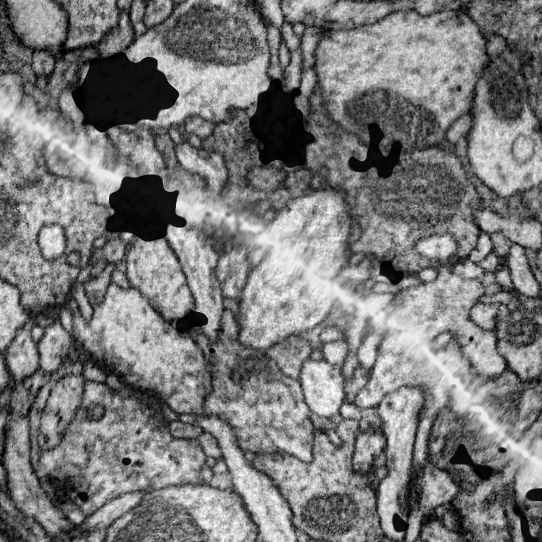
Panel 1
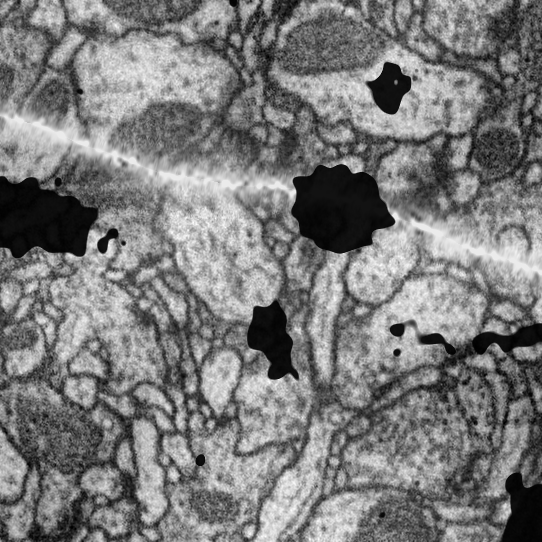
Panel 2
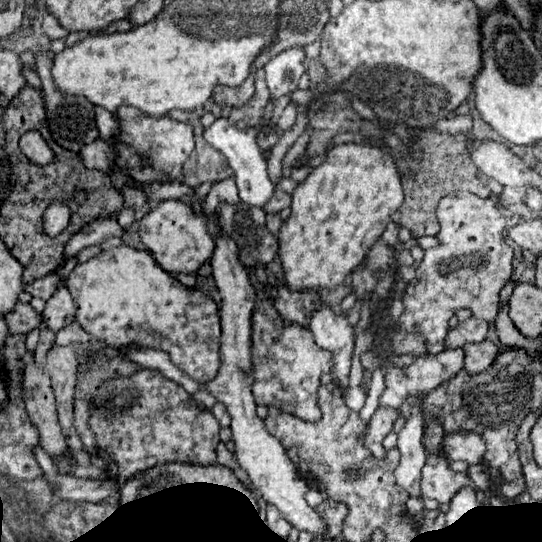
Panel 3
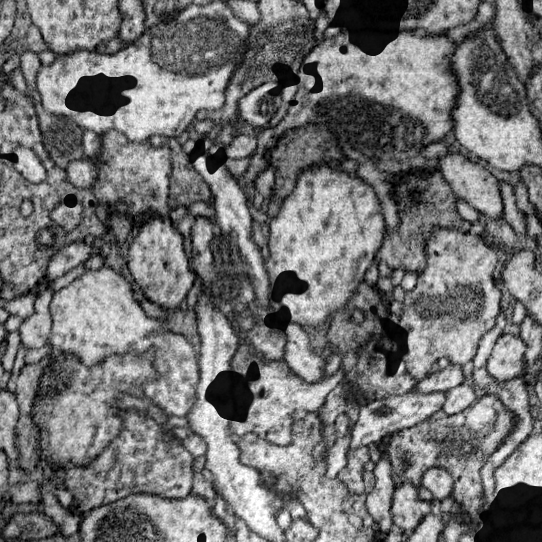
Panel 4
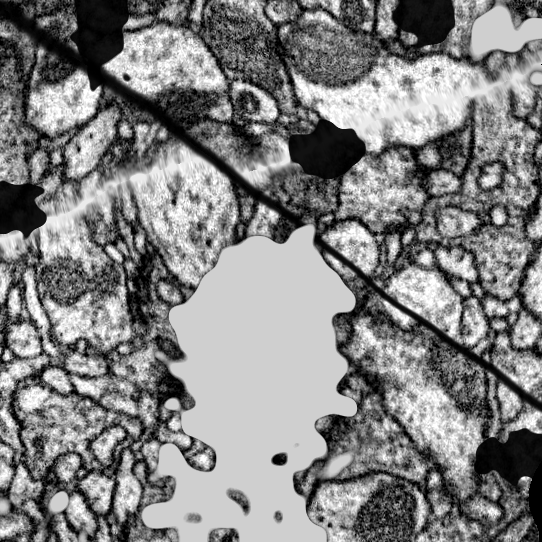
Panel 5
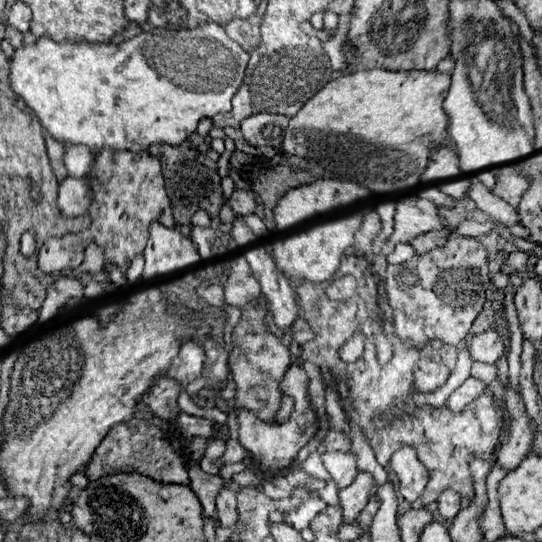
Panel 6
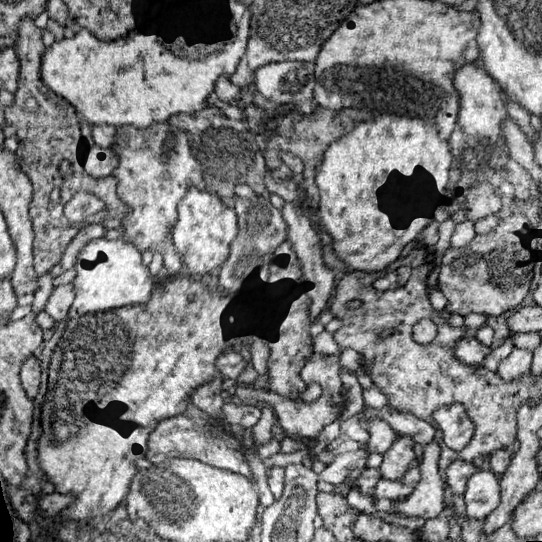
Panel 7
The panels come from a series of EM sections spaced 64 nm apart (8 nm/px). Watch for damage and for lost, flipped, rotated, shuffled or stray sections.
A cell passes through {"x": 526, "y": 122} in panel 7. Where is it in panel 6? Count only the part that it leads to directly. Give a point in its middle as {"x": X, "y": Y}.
{"x": 488, "y": 179}

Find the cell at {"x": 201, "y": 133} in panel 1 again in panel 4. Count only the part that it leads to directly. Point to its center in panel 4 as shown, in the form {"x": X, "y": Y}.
{"x": 279, "y": 42}

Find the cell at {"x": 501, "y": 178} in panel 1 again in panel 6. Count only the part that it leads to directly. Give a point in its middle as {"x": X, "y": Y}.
{"x": 492, "y": 119}

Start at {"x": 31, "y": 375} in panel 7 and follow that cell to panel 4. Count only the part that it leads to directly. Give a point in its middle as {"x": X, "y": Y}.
{"x": 3, "y": 423}

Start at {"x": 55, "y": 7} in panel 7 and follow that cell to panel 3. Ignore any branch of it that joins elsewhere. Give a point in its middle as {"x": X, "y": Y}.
{"x": 51, "y": 27}

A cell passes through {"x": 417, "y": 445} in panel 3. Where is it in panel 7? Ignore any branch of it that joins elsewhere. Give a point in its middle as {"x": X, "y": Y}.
{"x": 425, "y": 502}

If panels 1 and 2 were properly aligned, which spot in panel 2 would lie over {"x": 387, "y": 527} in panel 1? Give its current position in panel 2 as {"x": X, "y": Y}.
{"x": 157, "y": 516}

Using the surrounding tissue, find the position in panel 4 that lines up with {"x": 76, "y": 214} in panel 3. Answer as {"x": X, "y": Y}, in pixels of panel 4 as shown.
{"x": 65, "y": 233}

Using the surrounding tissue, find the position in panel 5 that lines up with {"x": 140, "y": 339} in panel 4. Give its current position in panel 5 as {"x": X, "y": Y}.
{"x": 374, "y": 315}

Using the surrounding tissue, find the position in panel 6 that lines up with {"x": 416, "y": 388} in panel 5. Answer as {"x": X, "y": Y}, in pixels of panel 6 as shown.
{"x": 89, "y": 396}

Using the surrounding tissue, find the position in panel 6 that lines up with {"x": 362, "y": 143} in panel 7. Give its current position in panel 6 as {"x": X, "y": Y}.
{"x": 314, "y": 192}

